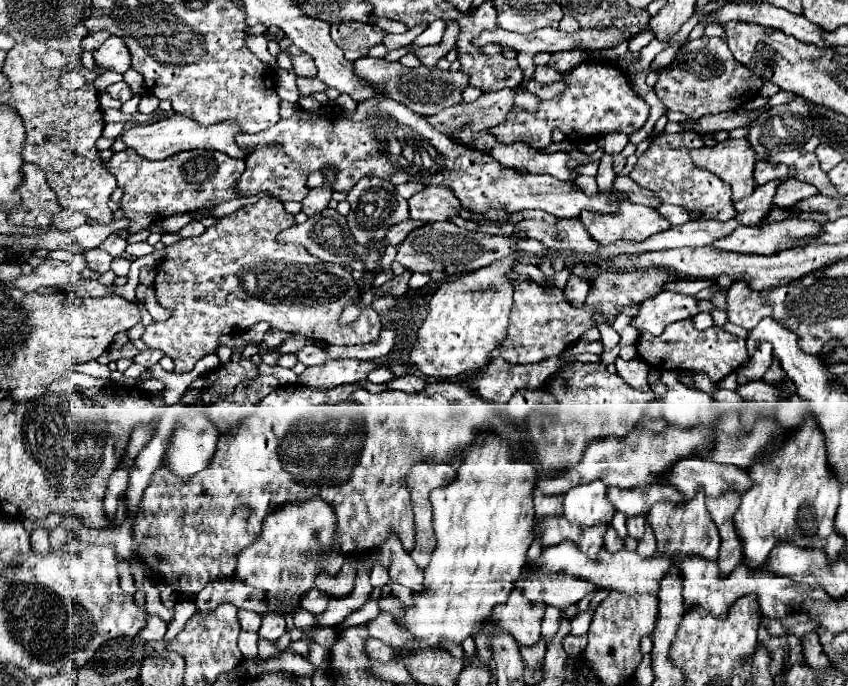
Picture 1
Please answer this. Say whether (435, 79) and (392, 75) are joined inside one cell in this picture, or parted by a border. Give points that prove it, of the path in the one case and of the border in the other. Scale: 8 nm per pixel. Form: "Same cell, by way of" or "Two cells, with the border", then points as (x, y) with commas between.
Same cell, by way of (413, 76)

